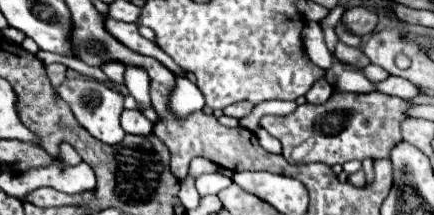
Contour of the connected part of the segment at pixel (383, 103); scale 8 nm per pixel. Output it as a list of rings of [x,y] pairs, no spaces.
[[[333,93],[331,99],[323,105],[299,105],[295,113],[287,117],[265,115],[261,117],[261,127],[277,137],[283,145],[283,157],[289,163],[297,163],[293,159],[293,149],[305,141],[313,141],[311,149],[301,157],[301,163],[347,163],[351,159],[363,161],[365,157],[371,159],[387,159],[391,149],[401,141],[401,123],[405,117],[405,109],[409,107],[407,101],[399,97],[391,97],[385,93]]]

